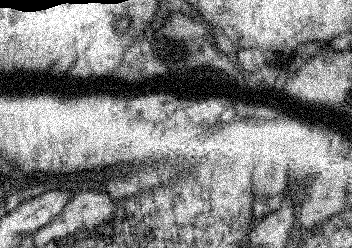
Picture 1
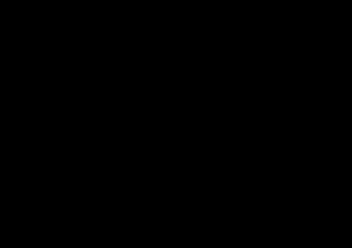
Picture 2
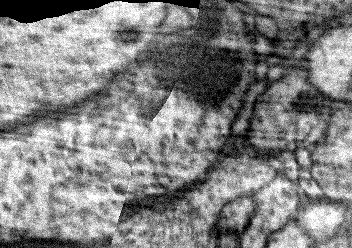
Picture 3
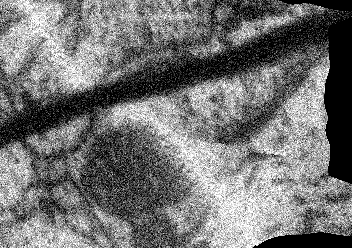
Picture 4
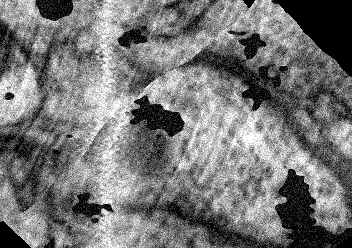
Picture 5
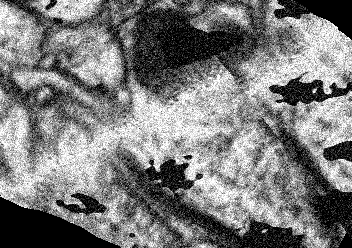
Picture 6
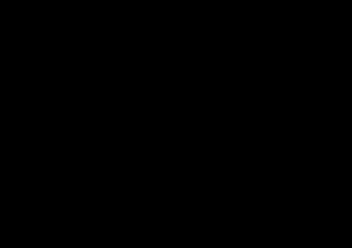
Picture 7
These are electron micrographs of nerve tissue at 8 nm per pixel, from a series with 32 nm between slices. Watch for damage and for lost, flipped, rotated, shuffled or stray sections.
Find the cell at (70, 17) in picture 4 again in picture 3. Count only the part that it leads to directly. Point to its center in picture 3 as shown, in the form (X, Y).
(226, 243)

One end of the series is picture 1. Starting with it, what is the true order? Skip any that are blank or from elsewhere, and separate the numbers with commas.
1, 6, 4, 5, 3

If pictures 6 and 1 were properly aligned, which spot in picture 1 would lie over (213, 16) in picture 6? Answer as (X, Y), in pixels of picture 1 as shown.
(205, 42)

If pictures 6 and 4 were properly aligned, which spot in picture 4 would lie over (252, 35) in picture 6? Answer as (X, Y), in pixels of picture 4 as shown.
(170, 247)

